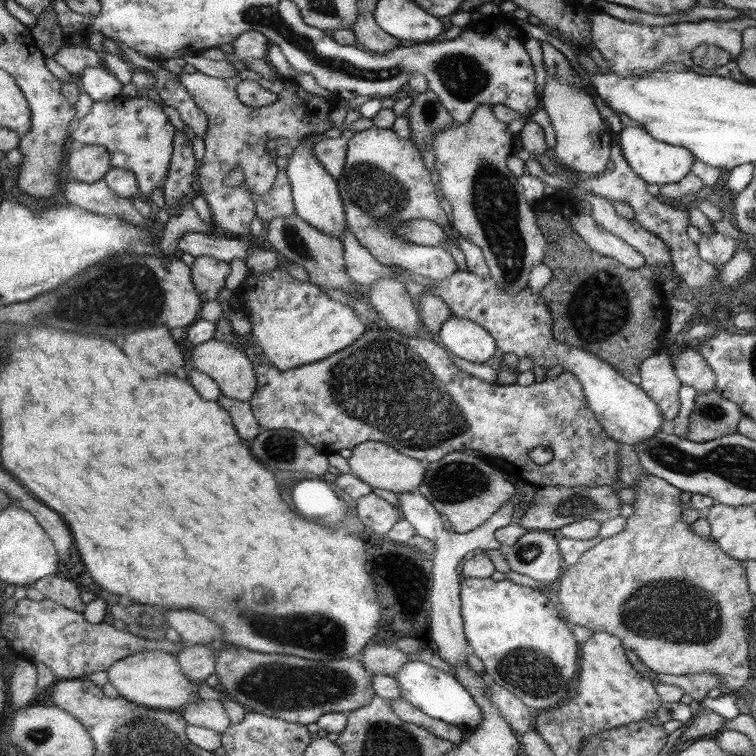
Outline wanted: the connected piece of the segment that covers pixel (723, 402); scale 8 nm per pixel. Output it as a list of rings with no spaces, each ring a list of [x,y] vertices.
[[[718,391],[698,393],[694,404],[688,419],[688,440],[706,442],[737,432],[744,414],[738,405],[724,398]]]

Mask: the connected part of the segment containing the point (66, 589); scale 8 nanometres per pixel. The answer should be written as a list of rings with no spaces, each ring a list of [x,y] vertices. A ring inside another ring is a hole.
[[[54,574],[40,578],[36,583],[32,583],[30,587],[44,594],[46,599],[75,612],[83,614],[87,608],[87,604],[82,602],[78,586],[70,580],[58,578],[58,575]]]

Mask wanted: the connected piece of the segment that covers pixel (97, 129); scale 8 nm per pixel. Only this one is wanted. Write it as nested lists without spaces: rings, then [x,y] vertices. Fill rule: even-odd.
[[[120,94],[111,102],[94,102],[92,109],[84,118],[79,120],[77,128],[70,132],[70,139],[75,146],[95,145],[102,146],[108,150],[110,156],[109,164],[114,168],[124,168],[130,170],[136,178],[137,188],[144,196],[149,196],[156,187],[163,187],[168,171],[168,166],[173,153],[173,139],[177,134],[177,129],[169,122],[163,108],[154,103],[149,98],[131,98]]]

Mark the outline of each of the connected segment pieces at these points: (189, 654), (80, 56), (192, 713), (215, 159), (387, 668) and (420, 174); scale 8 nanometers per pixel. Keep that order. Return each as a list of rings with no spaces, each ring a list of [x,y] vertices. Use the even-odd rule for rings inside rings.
[[[188,645],[176,655],[184,675],[196,683],[202,684],[203,680],[214,673],[216,668],[215,652],[206,645]]]
[[[71,40],[68,46],[61,47],[53,58],[77,78],[82,74],[84,68],[103,65],[102,56],[90,49],[85,41],[78,40]]]
[[[198,700],[184,706],[180,712],[187,724],[202,726],[222,735],[230,726],[228,713],[220,700]]]
[[[249,68],[237,70],[236,75],[232,77],[222,78],[210,76],[209,74],[196,71],[194,73],[182,72],[180,74],[180,81],[182,85],[186,87],[186,90],[190,95],[194,103],[206,114],[208,126],[211,129],[211,133],[204,136],[204,143],[206,144],[205,153],[201,163],[196,169],[196,176],[200,181],[201,191],[200,193],[207,200],[208,206],[211,212],[211,220],[216,227],[220,227],[222,230],[228,232],[228,235],[233,237],[246,238],[250,237],[250,223],[256,216],[256,208],[250,192],[258,193],[258,195],[264,195],[276,181],[277,165],[275,164],[275,157],[266,148],[268,141],[285,137],[286,139],[295,142],[297,140],[306,137],[307,135],[328,135],[334,133],[334,124],[330,120],[330,115],[339,104],[339,100],[335,95],[330,95],[328,98],[322,98],[316,94],[306,92],[306,90],[298,84],[294,79],[284,77],[284,75],[277,73],[272,78],[264,78],[258,72],[249,70]],[[244,80],[255,80],[264,88],[271,90],[274,94],[277,94],[278,100],[270,104],[270,106],[262,106],[261,108],[252,108],[245,106],[240,102],[236,93],[237,84]],[[240,165],[242,167],[242,173],[246,176],[245,184],[238,187],[229,187],[223,184],[224,177],[227,177],[236,167]]]
[[[369,643],[358,658],[362,667],[369,673],[382,673],[388,676],[396,675],[396,671],[408,661],[407,655],[387,643]]]
[[[376,126],[363,132],[356,132],[356,135],[348,140],[345,164],[336,182],[342,197],[342,204],[344,204],[347,230],[354,234],[357,242],[364,245],[380,264],[410,272],[422,282],[430,279],[440,281],[458,271],[458,265],[446,249],[412,245],[410,242],[397,238],[395,236],[396,230],[392,229],[396,228],[396,225],[405,224],[408,221],[419,221],[420,219],[431,220],[449,229],[445,205],[436,196],[436,189],[431,180],[431,172],[423,164],[420,149],[410,139],[400,138],[390,128]]]

